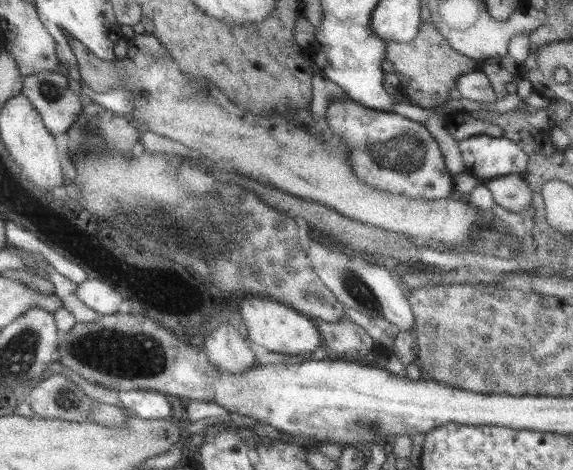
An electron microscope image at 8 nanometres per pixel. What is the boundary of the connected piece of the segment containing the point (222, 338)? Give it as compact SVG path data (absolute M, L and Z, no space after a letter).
M229 322L213 328L205 337L202 348L207 360L221 372L245 372L255 364L247 342Z

